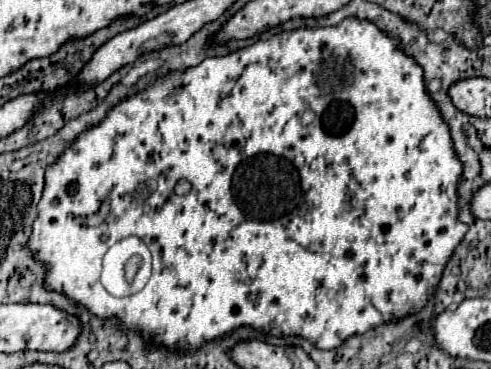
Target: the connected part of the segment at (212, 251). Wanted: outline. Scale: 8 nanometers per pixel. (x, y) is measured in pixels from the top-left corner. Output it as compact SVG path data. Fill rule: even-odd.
M345 18L339 26L281 32L223 58L205 58L199 66L185 70L183 74L171 72L167 78L157 80L149 90L117 104L107 112L99 126L83 132L61 154L59 162L47 170L45 190L39 202L37 220L33 222L29 248L49 266L45 282L49 290L61 290L71 300L79 302L81 306L89 308L91 314L101 318L119 316L125 328L151 334L151 338L159 338L159 342L165 346L187 346L187 350L195 350L195 346L201 346L207 340L221 338L233 328L249 324L271 334L295 334L311 340L323 350L333 350L353 334L363 334L369 328L391 320L393 316L401 318L427 304L443 274L443 266L451 256L451 250L455 250L467 232L467 226L457 222L455 204L461 168L463 166L451 146L449 126L441 120L435 104L425 92L421 66L415 64L413 58L407 58L399 50L397 42L375 24ZM303 110L315 112L315 120L309 126L301 124ZM179 180L187 180L191 184L191 192L187 196L175 194L175 184ZM93 196L107 196L107 208L95 210ZM127 236L139 236L143 242L147 242L147 248L153 254L153 274L141 292L115 298L99 282L101 260L105 252L117 244L117 240Z

